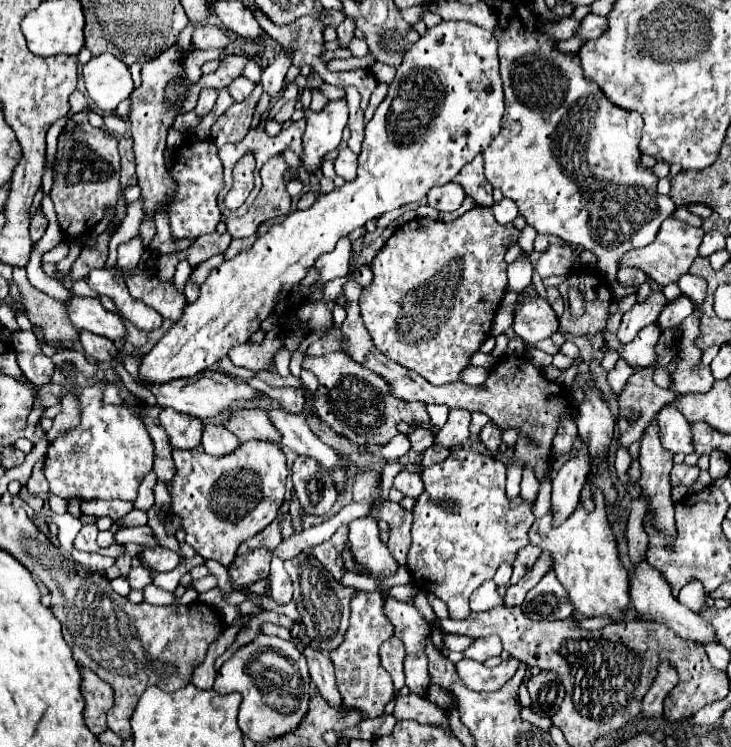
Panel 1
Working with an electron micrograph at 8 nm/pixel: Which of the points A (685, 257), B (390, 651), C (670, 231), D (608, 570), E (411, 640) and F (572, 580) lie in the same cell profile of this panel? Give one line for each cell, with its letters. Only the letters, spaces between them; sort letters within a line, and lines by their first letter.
A C
B
D F
E

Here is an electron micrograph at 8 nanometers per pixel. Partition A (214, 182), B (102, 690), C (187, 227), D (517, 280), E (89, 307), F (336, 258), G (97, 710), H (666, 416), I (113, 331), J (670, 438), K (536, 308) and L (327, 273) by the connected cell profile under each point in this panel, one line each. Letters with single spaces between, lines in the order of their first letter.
A C
B G
D
E I
F L
H J
K

